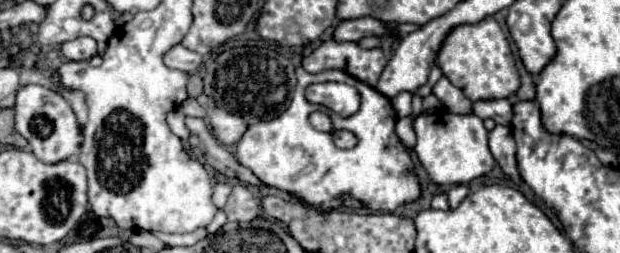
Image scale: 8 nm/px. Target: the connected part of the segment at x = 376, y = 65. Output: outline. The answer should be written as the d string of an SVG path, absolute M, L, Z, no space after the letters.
M324 40L320 48L302 60L302 66L308 72L320 72L326 68L348 70L354 78L376 86L378 76L386 66L386 58L380 48L362 50L356 42Z

